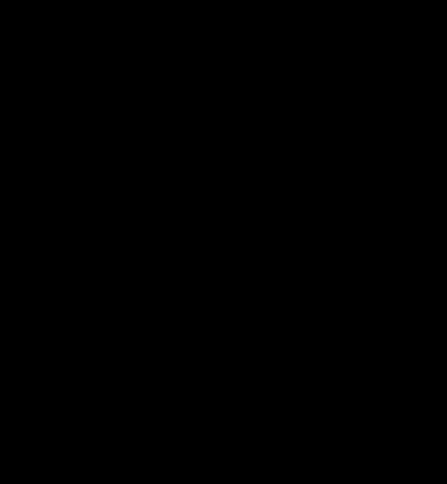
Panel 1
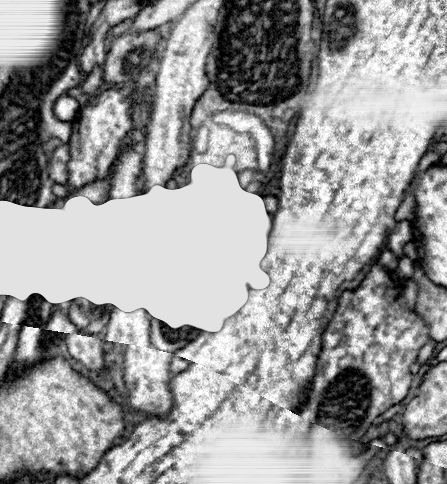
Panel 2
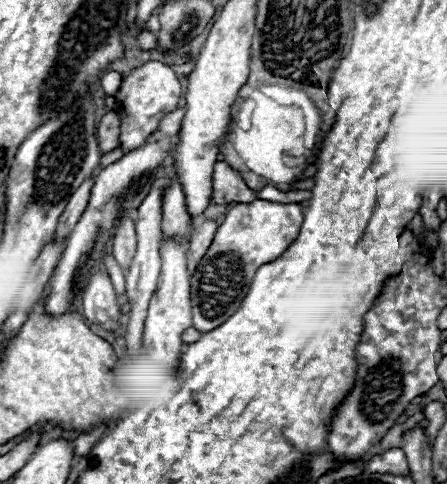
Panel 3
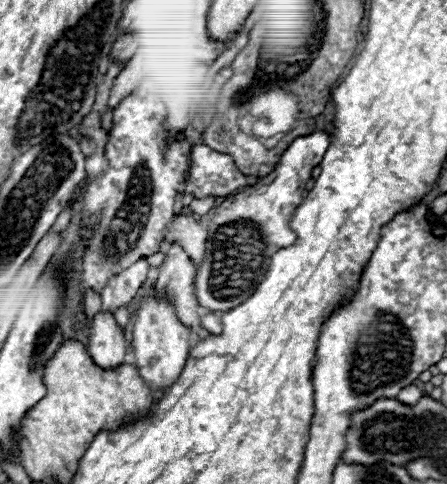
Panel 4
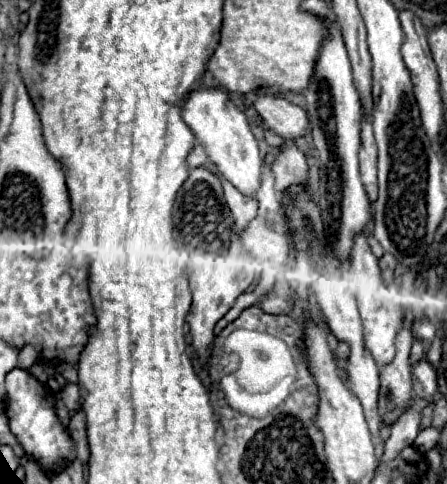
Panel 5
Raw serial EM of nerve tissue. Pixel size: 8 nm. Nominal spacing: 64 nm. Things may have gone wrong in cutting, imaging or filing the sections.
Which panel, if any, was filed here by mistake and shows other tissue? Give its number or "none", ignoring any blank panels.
none

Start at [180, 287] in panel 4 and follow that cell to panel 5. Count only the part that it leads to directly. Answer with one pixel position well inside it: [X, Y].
[243, 210]

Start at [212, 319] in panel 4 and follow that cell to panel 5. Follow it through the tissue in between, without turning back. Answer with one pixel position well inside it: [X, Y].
[198, 157]

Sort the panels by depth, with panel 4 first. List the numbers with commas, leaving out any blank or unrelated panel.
4, 5, 2, 3

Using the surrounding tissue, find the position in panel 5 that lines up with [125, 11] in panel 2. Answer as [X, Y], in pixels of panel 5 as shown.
[421, 439]

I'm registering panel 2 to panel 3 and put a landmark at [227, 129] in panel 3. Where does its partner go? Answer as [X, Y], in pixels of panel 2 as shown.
[182, 154]

